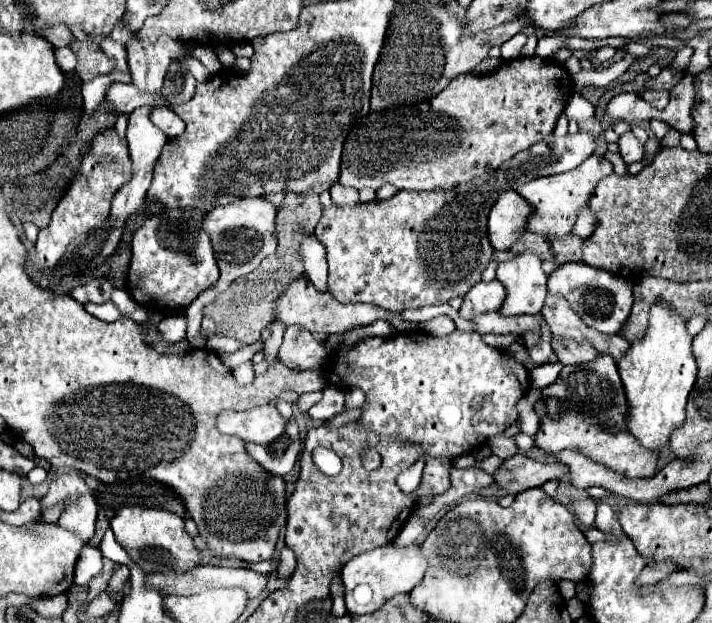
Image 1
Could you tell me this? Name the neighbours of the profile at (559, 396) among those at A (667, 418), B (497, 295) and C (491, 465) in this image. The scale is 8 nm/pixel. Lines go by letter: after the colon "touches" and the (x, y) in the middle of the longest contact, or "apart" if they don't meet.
A: touches (627, 413)
B: apart
C: apart

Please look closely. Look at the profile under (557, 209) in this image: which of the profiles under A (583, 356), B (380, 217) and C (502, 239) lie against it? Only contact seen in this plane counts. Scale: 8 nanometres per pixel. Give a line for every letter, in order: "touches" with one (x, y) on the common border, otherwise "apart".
A: apart
B: touches (555, 173)
C: touches (529, 204)

